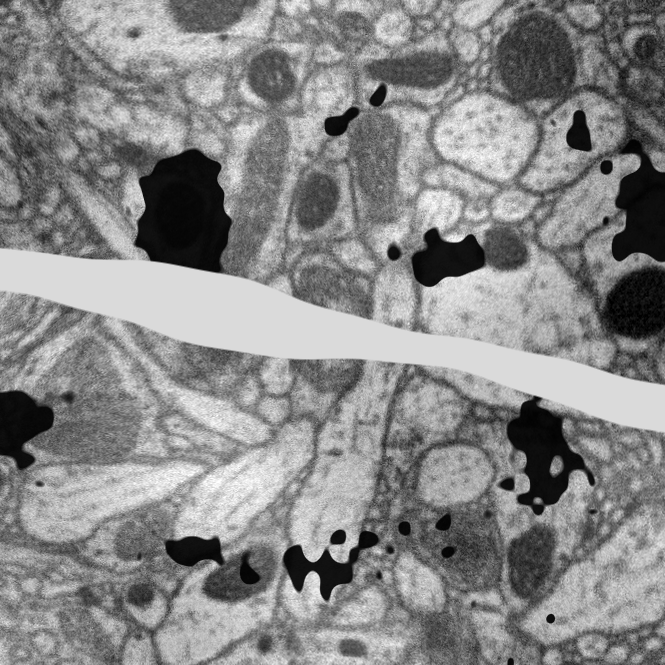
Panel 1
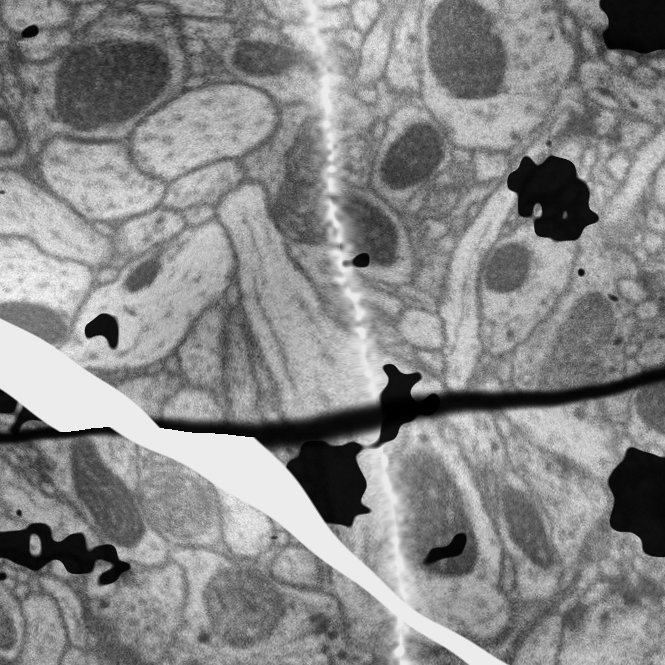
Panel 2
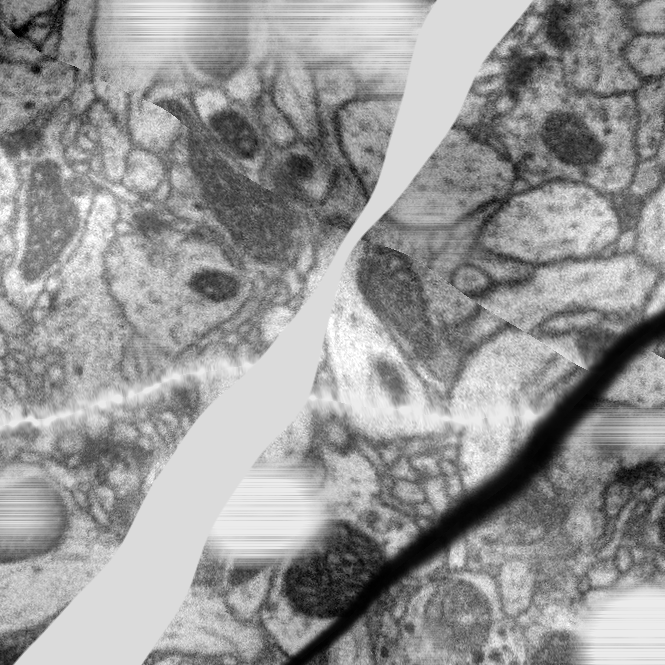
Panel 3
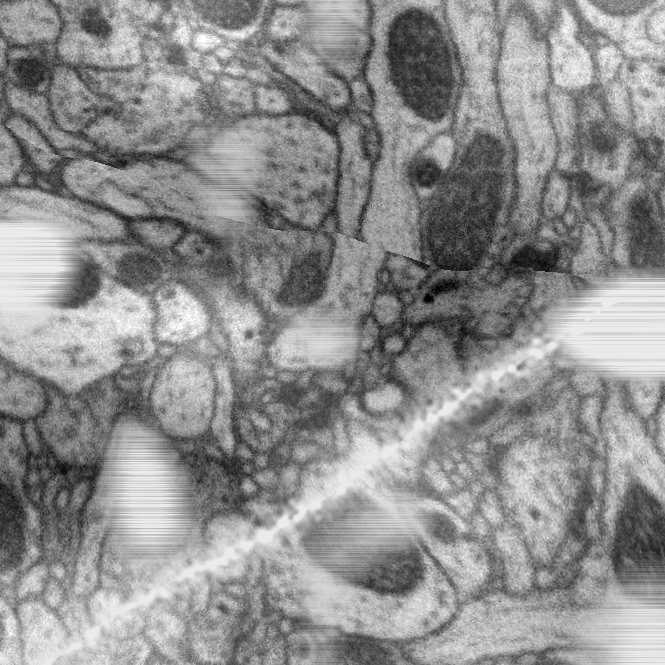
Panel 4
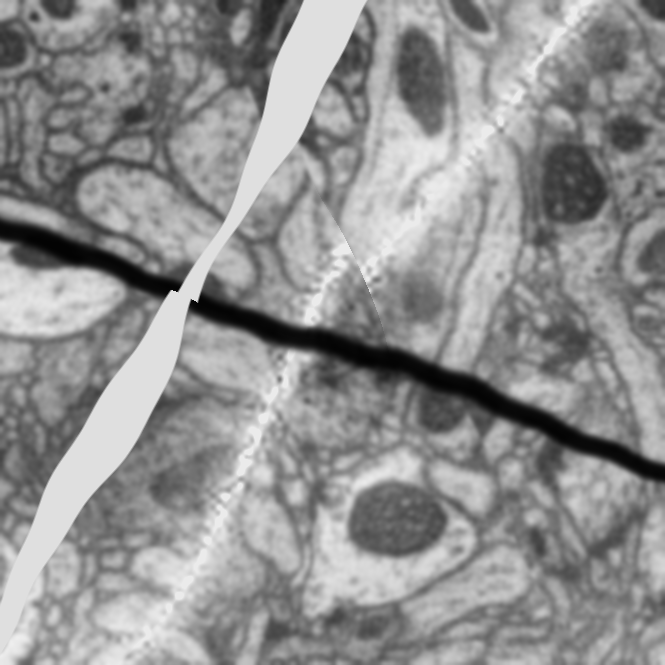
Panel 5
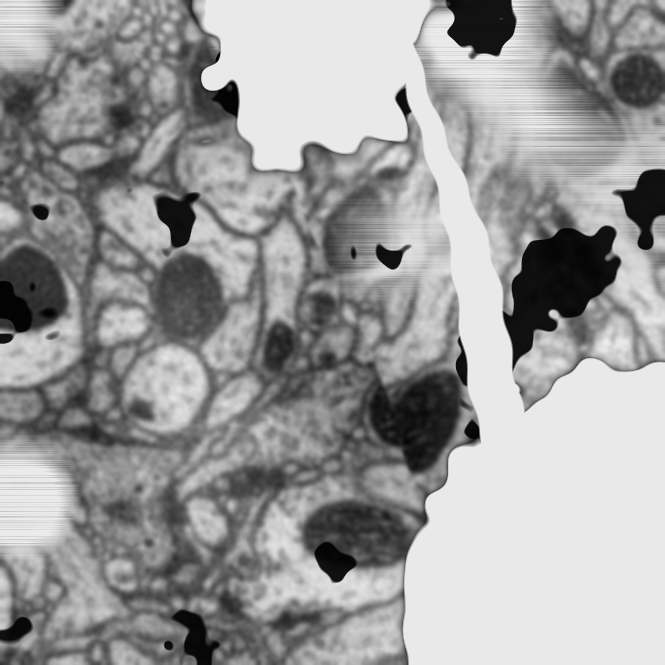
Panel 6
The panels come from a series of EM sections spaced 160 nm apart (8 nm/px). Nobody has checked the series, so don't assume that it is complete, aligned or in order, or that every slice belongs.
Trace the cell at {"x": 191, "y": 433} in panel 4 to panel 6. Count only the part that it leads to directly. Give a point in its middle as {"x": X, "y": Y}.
{"x": 164, "y": 391}

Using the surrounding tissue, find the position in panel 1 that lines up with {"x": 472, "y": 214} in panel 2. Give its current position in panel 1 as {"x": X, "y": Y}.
{"x": 224, "y": 149}

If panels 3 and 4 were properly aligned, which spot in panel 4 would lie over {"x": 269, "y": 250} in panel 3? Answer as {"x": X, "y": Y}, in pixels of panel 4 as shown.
{"x": 451, "y": 253}

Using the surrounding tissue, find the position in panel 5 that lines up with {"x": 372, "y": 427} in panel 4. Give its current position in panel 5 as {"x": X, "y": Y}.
{"x": 408, "y": 416}

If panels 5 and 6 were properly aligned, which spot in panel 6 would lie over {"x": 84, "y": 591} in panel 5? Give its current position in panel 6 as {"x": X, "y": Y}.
{"x": 49, "y": 602}

